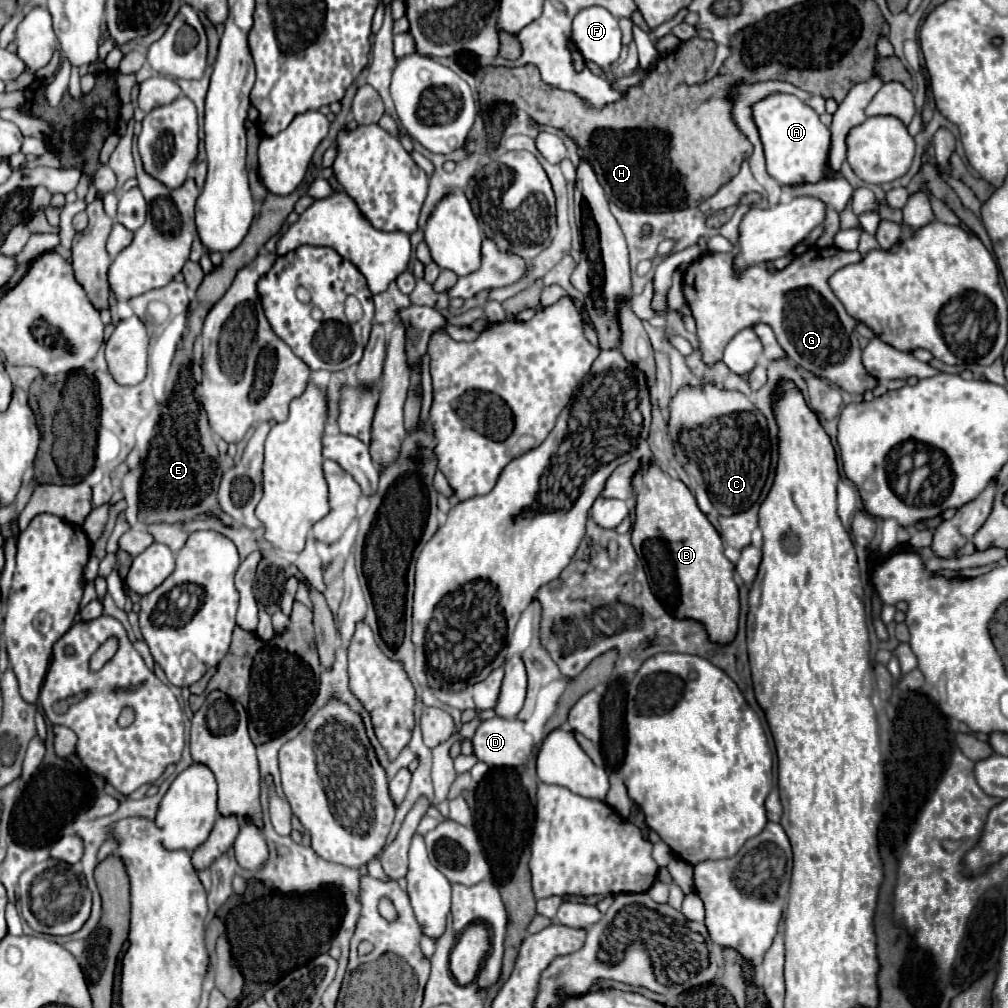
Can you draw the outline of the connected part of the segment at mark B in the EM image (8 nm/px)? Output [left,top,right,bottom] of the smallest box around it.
[633,459,739,643]

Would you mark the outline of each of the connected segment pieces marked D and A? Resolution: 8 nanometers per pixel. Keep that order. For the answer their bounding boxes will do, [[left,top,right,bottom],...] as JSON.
[[471,717,533,767],[753,93,831,185]]

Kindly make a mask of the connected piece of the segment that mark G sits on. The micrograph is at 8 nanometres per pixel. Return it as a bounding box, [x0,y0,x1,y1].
[683,247,877,395]

